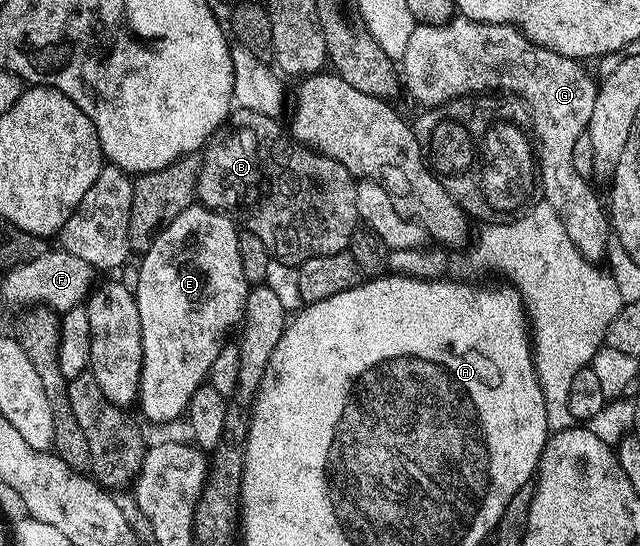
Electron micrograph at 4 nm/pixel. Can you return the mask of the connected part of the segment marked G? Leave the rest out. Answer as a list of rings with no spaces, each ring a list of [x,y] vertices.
[[[456,16],[451,21],[441,24],[440,26],[421,26],[416,25],[413,36],[409,36],[409,44],[405,44],[405,52],[401,59],[401,78],[405,83],[405,90],[412,94],[417,101],[420,102],[420,107],[432,108],[435,103],[443,102],[443,98],[451,97],[454,93],[463,93],[463,90],[471,90],[474,87],[489,87],[489,86],[502,86],[510,87],[513,90],[519,91],[520,94],[527,94],[527,98],[530,99],[532,110],[535,111],[536,125],[539,131],[540,146],[542,146],[542,158],[543,158],[543,174],[544,182],[546,182],[545,201],[548,201],[553,206],[554,210],[559,211],[559,217],[565,224],[565,233],[572,240],[572,244],[577,251],[585,258],[585,260],[599,264],[606,259],[607,256],[607,244],[609,241],[609,226],[605,221],[605,206],[599,203],[597,195],[591,191],[591,182],[588,179],[582,178],[577,172],[577,168],[573,168],[573,146],[577,142],[577,136],[587,133],[587,125],[589,124],[589,116],[593,116],[593,100],[597,96],[599,87],[596,79],[591,79],[587,75],[587,70],[582,61],[570,58],[569,56],[561,56],[557,52],[553,52],[549,48],[544,46],[538,46],[536,42],[530,42],[522,32],[516,27],[508,24],[502,26],[501,24],[489,24],[488,22],[478,22],[477,20],[469,20],[462,16]]]

